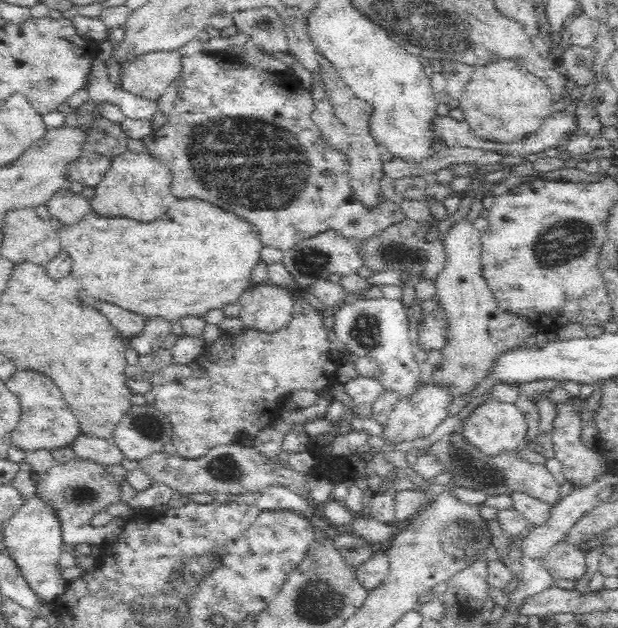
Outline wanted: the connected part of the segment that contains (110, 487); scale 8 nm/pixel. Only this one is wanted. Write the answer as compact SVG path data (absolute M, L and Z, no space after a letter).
M81 460L69 462L64 466L53 466L51 471L40 475L39 489L36 493L45 500L56 505L57 513L62 519L65 546L72 548L81 543L99 545L99 543L115 543L121 535L121 525L104 525L95 527L91 524L91 517L105 510L110 504L119 500L120 489L117 482L109 478L109 473L99 466L97 462Z

